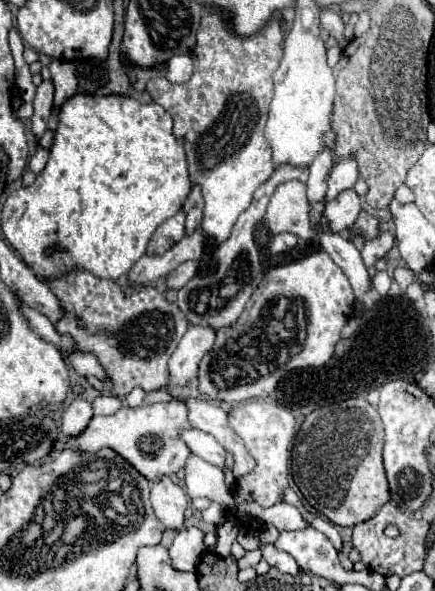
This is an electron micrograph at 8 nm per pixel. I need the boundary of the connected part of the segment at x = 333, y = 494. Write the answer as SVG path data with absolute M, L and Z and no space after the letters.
M364 399L314 409L302 423L292 449L292 475L304 499L332 523L352 527L372 519L390 501L390 489L382 465L384 429L378 411Z

